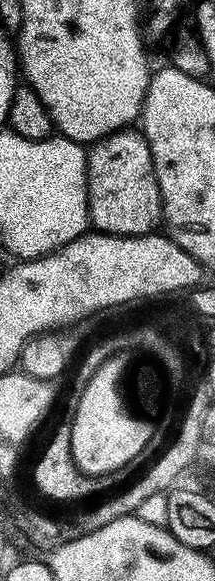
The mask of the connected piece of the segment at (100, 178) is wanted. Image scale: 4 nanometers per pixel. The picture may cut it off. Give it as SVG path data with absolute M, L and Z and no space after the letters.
M127 128L125 130L117 130L115 134L110 134L107 138L101 138L99 142L93 143L89 147L86 155L86 212L88 215L88 222L95 231L103 234L119 234L125 238L138 238L142 234L153 234L163 225L164 219L162 216L162 193L158 187L156 180L156 168L152 160L152 152L150 145L146 139L146 135L138 128Z

